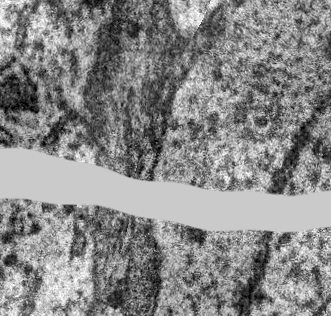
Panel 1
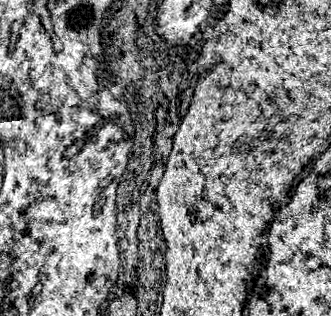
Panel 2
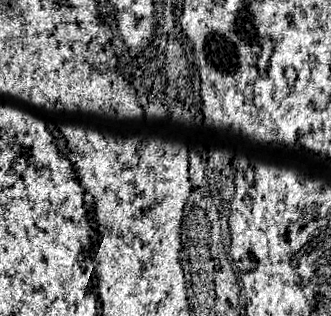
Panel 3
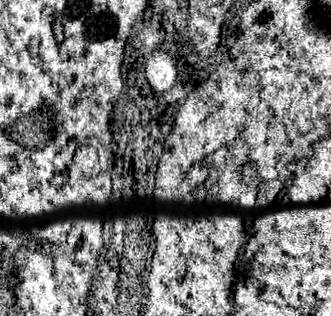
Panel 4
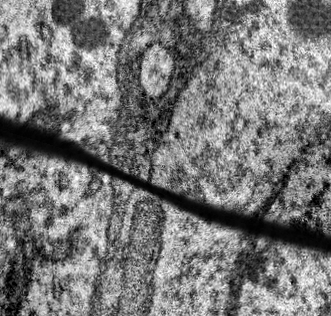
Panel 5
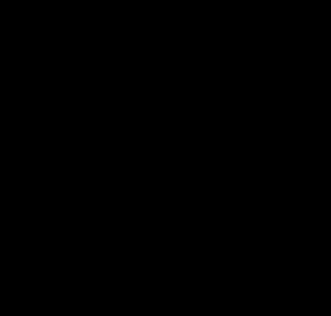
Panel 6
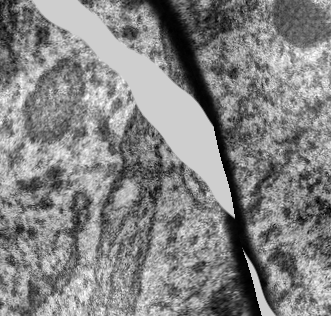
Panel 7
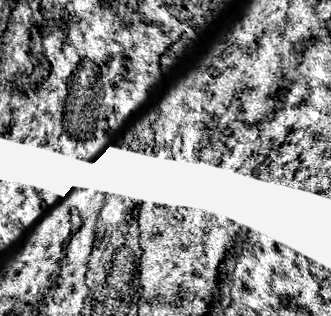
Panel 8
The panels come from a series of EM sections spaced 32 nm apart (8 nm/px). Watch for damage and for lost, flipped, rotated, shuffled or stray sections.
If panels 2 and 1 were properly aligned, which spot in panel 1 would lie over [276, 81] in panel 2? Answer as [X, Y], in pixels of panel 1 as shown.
[262, 62]

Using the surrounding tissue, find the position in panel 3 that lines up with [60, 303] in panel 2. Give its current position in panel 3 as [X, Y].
[277, 289]

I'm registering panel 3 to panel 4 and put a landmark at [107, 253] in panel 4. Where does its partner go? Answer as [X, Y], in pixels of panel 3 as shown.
[225, 259]

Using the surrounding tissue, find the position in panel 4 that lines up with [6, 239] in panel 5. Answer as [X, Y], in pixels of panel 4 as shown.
[2, 238]

